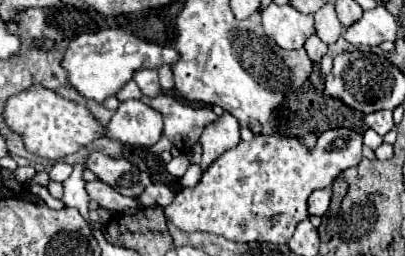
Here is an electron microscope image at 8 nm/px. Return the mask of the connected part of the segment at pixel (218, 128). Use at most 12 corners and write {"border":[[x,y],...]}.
{"border":[[229,112],[207,124],[199,140],[201,170],[235,148],[239,122]]}

